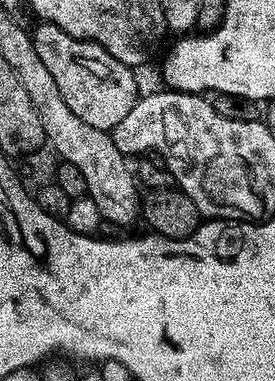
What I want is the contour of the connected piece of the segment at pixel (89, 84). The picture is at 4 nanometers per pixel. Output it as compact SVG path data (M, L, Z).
M40 22L37 25L31 33L34 50L38 50L38 58L42 58L46 70L50 70L50 78L58 82L66 106L70 106L86 126L94 126L103 132L116 128L139 100L137 73L92 40L74 38L53 24Z

